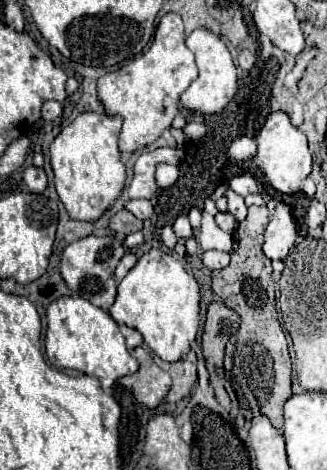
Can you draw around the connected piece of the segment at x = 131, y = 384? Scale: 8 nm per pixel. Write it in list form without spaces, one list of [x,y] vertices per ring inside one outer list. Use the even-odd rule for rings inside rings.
[[[144,347],[134,349],[132,355],[138,359],[140,369],[134,375],[122,377],[120,383],[126,389],[132,391],[132,395],[136,397],[138,403],[144,403],[150,409],[156,409],[164,401],[164,397],[166,397],[166,393],[168,393],[168,389],[172,385],[172,379],[170,379],[170,375],[166,371],[162,371],[154,363],[152,353],[146,351]]]

